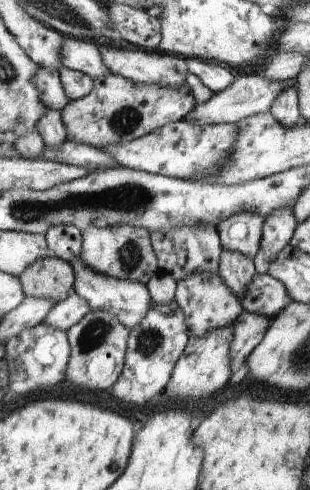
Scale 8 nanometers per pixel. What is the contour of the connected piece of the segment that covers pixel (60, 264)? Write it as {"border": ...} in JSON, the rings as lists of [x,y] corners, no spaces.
{"border":[[[54,255],[35,261],[20,281],[26,297],[49,299],[57,305],[75,292],[76,270],[71,262]]]}

